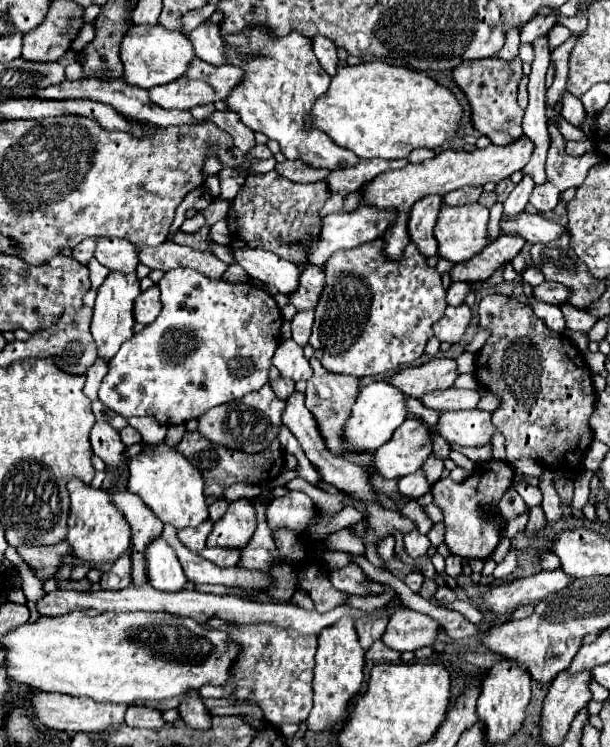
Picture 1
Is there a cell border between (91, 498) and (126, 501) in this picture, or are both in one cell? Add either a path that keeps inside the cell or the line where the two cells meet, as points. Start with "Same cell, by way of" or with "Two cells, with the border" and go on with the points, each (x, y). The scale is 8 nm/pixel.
Two cells, with the border (108, 491), (113, 504), (116, 504), (116, 507), (124, 514), (127, 522), (131, 525), (131, 545)

